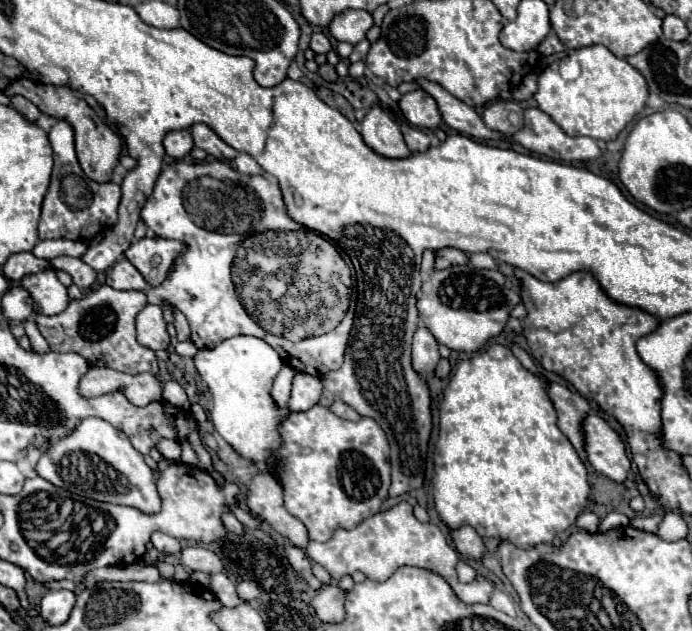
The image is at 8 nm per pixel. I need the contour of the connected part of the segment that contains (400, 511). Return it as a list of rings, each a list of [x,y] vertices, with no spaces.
[[[406,501],[394,505],[386,513],[372,515],[350,531],[338,529],[326,543],[310,541],[306,555],[310,557],[310,561],[322,565],[336,581],[340,581],[342,575],[352,575],[354,571],[362,571],[372,581],[386,581],[398,567],[416,565],[442,575],[454,589],[458,599],[462,599],[464,603],[488,603],[494,589],[494,585],[484,577],[476,577],[472,583],[462,585],[454,569],[458,563],[458,553],[452,545],[448,545],[442,529],[432,523],[420,523],[412,515],[412,507]]]

